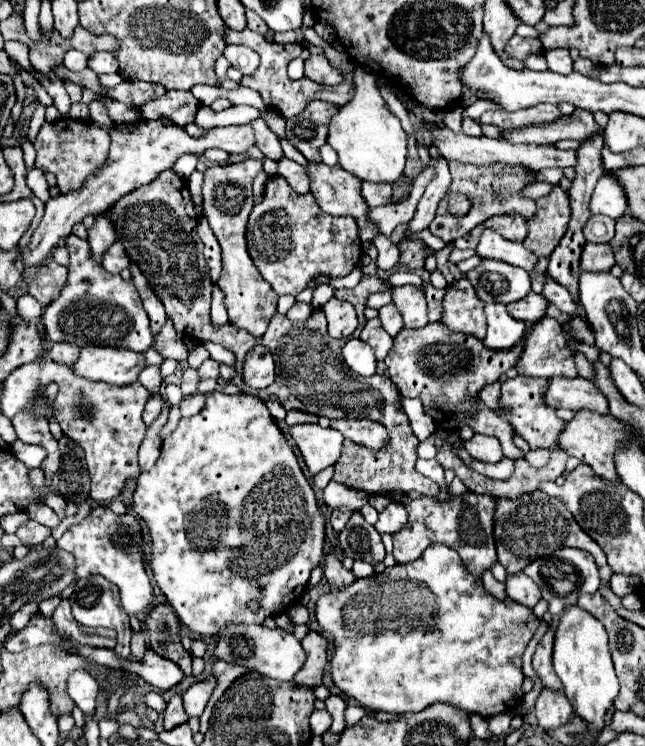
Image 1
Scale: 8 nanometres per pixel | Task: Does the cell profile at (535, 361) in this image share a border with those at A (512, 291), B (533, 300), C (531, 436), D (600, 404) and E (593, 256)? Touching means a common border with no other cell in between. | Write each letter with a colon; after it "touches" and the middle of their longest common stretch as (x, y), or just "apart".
A: apart
B: touches (537, 320)
C: touches (532, 377)
D: touches (562, 376)
E: apart

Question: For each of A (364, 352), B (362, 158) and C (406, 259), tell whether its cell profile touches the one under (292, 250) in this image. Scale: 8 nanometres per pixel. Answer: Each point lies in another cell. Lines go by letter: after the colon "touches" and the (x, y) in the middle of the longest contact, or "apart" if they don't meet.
A: apart
B: apart
C: apart

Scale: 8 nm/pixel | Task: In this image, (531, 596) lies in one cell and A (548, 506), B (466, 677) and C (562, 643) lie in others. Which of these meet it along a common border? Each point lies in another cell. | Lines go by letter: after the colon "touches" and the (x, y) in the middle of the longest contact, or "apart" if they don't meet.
A: touches (516, 573)
B: touches (520, 603)
C: apart

